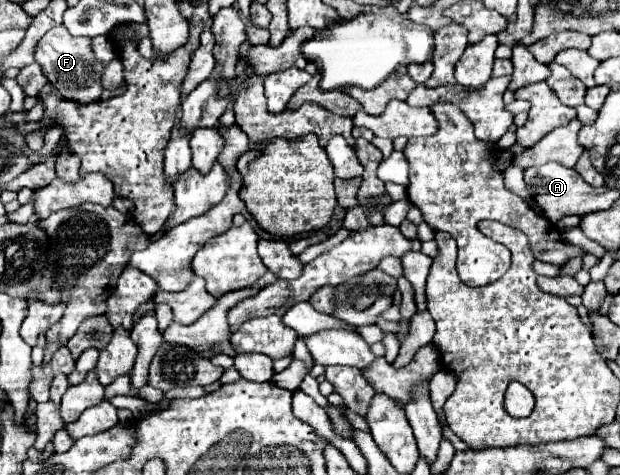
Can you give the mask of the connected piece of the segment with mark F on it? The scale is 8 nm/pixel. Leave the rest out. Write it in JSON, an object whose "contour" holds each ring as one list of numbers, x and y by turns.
{"contour":[[64,25,54,27,38,41,34,59,42,65,42,69,46,69,50,83,60,93,66,93,66,99,76,103,94,103,100,99,100,61,94,59,88,37,74,37]]}

